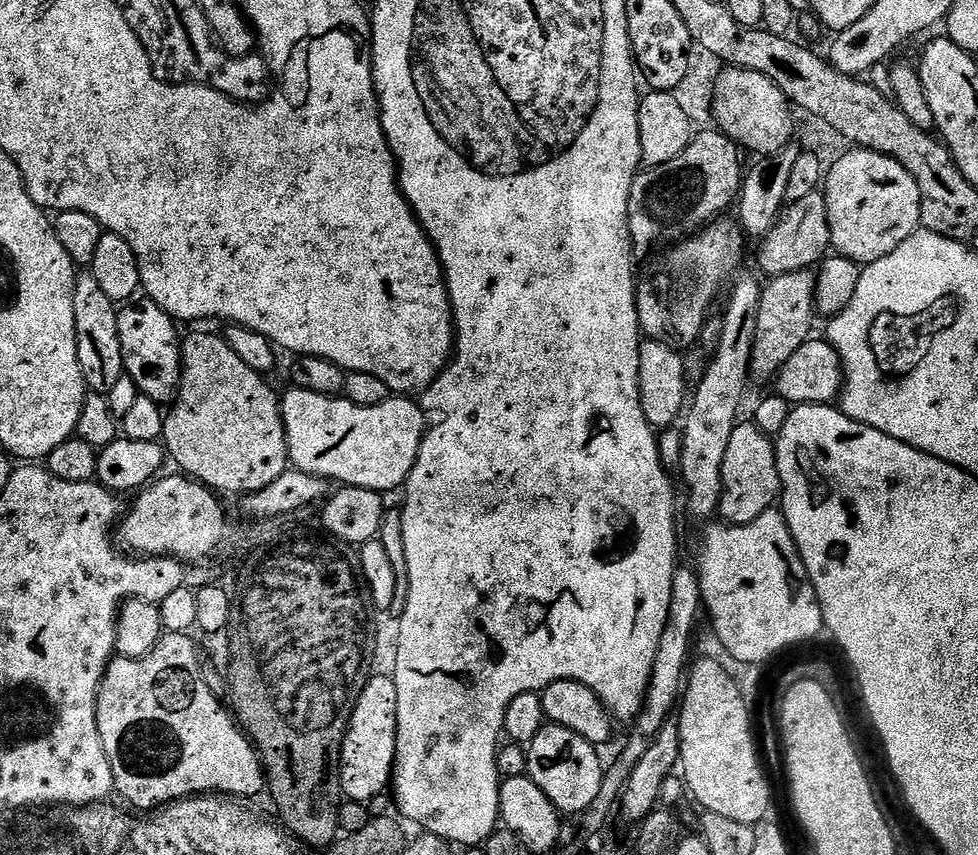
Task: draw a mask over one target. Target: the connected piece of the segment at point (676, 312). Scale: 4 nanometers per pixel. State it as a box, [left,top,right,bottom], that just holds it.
[636,218,746,350]

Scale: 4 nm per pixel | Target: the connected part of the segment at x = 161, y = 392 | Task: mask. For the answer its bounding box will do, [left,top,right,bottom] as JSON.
[118,300,183,404]

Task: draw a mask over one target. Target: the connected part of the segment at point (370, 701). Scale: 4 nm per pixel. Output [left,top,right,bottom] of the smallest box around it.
[340,675,398,800]

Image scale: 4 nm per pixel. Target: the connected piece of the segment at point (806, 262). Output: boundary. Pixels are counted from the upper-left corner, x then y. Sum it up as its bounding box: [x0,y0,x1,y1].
[760,190,831,278]

